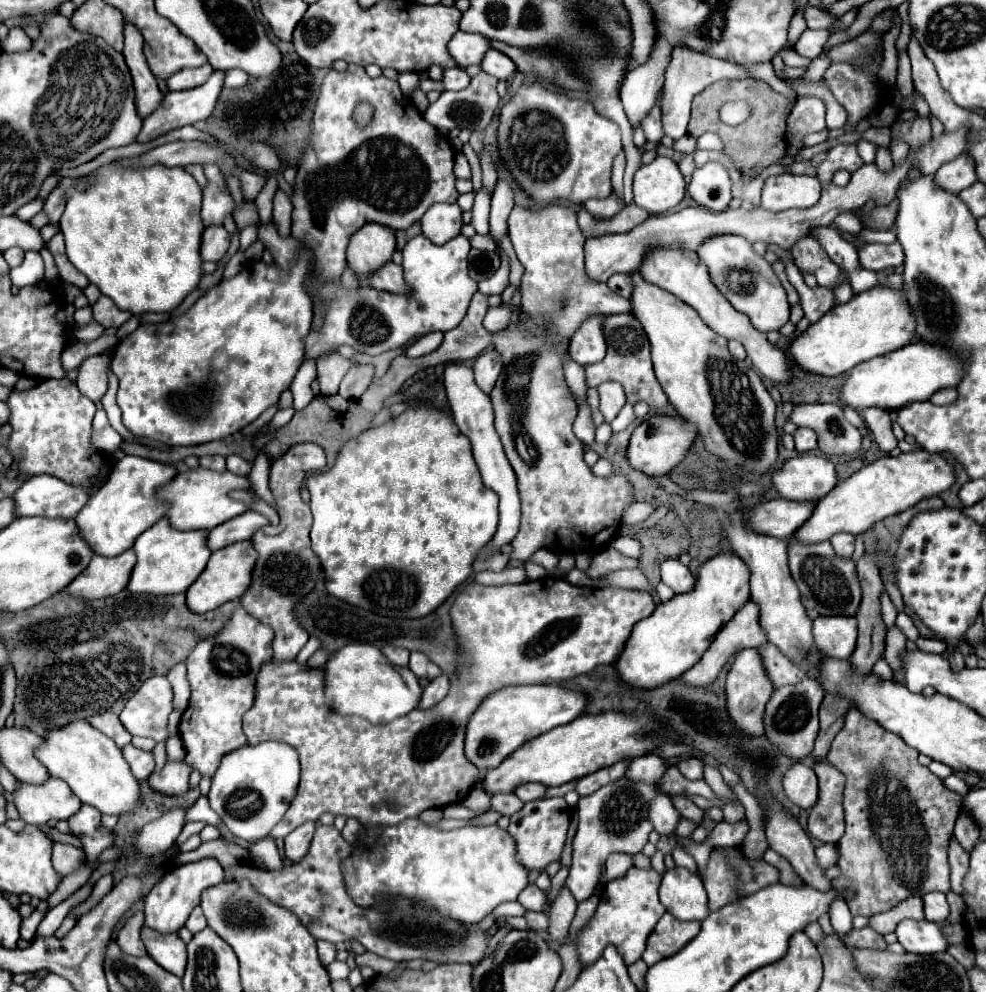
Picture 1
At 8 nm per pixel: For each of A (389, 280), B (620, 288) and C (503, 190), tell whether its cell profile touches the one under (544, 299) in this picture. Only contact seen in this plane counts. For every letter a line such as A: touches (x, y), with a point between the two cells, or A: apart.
A: apart
B: touches (616, 292)
C: touches (507, 219)

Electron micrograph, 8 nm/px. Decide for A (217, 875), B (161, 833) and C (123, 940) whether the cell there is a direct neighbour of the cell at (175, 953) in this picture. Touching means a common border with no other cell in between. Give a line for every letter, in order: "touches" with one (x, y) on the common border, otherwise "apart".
A: touches (159, 930)
B: apart
C: touches (142, 940)

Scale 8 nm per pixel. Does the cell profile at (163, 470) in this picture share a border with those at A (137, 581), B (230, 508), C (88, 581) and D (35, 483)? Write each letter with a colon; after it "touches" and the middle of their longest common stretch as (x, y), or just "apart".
A: touches (146, 529)
B: touches (164, 499)
C: touches (114, 555)
D: touches (84, 505)

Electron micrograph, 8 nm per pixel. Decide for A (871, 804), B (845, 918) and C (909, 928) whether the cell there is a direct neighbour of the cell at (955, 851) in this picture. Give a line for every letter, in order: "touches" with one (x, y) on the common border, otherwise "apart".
A: touches (948, 861)
B: apart
C: apart

